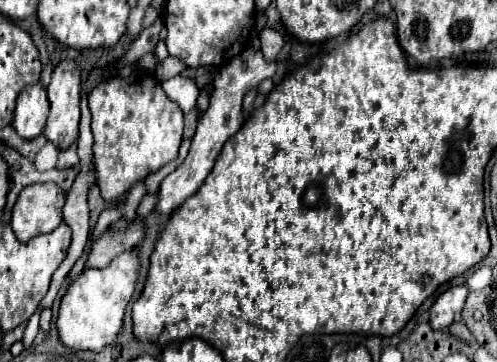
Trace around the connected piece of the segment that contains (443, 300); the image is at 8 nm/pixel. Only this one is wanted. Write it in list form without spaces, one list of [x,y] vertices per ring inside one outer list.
[[[453,286],[445,290],[431,306],[431,316],[429,316],[429,326],[433,330],[445,330],[453,324],[453,320],[459,316],[463,310],[467,298],[467,286]]]

